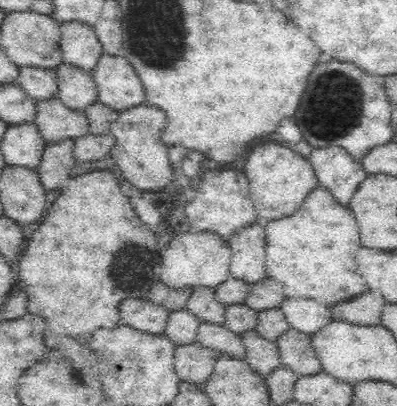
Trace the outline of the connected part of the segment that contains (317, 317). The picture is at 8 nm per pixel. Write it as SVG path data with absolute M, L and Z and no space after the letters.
M284 297L278 308L284 313L288 326L310 335L332 320L326 305L314 304L302 297Z

